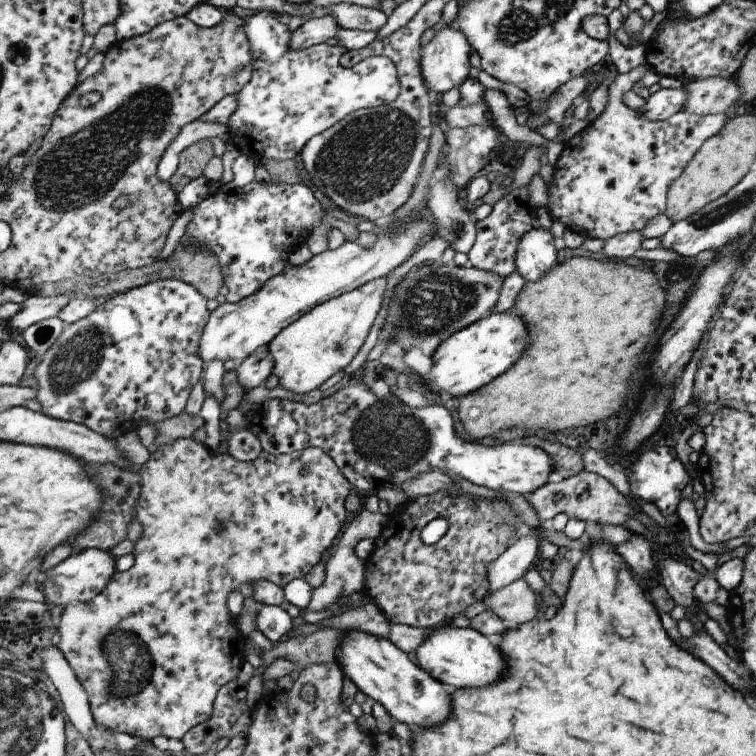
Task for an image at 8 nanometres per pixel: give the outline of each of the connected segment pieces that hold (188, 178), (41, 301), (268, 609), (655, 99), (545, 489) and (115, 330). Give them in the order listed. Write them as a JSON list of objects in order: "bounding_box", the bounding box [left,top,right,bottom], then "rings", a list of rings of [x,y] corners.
[{"bounding_box":[168,139,214,195],"rings":[[[204,139],[191,144],[180,153],[178,168],[168,182],[176,194],[181,195],[187,184],[203,174],[208,161],[214,157],[213,150],[210,139]]]},{"bounding_box":[7,295,73,332],"rings":[[[60,295],[57,297],[29,296],[22,301],[22,309],[7,321],[7,326],[22,332],[37,322],[56,317],[57,312],[70,300],[73,295]]]},{"bounding_box":[257,605,294,642],"rings":[[[259,605],[257,629],[271,641],[277,642],[294,628],[291,616],[276,605]]]},{"bounding_box":[634,88,686,121],"rings":[[[683,88],[660,89],[649,96],[642,108],[634,110],[638,115],[650,121],[663,121],[680,111],[685,100],[686,91]]]},{"bounding_box":[528,470,635,525],"rings":[[[584,470],[560,482],[550,481],[537,488],[528,502],[544,525],[548,525],[550,520],[560,512],[565,512],[569,518],[576,517],[596,525],[623,525],[624,522],[632,520],[635,514],[630,502],[606,478],[598,473]]]},{"bounding_box":[35,279,209,439],"rings":[[[156,279],[147,282],[145,285],[133,288],[128,292],[116,294],[103,302],[84,318],[68,324],[66,328],[56,338],[56,342],[42,355],[39,365],[36,367],[35,376],[37,386],[35,387],[35,400],[42,407],[41,413],[53,419],[61,421],[72,421],[79,425],[84,425],[95,433],[105,436],[107,439],[112,438],[114,430],[126,422],[126,420],[136,420],[138,422],[159,423],[163,420],[178,416],[186,408],[188,397],[190,396],[193,386],[199,381],[203,374],[204,362],[199,355],[202,333],[209,319],[209,311],[206,309],[207,298],[190,283],[182,279]]]}]

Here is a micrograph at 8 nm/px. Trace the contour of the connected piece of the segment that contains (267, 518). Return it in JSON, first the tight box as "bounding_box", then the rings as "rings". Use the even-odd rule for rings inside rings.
{"bounding_box":[56,439,352,741],"rings":[[[176,439],[164,444],[160,444],[159,448],[153,452],[149,460],[144,463],[141,467],[138,468],[139,477],[141,480],[141,493],[138,497],[137,505],[135,506],[135,520],[142,524],[142,535],[134,543],[133,551],[131,552],[134,555],[134,564],[125,571],[118,571],[112,575],[112,578],[107,582],[107,585],[104,587],[102,592],[99,592],[96,596],[93,596],[89,601],[80,601],[79,603],[70,603],[67,604],[63,613],[61,614],[60,625],[57,627],[58,634],[60,634],[60,644],[56,644],[56,647],[64,655],[64,658],[68,661],[68,664],[71,664],[71,667],[74,669],[76,676],[80,684],[83,684],[84,690],[87,692],[88,702],[90,703],[93,717],[95,722],[102,724],[104,728],[108,730],[113,730],[114,734],[116,733],[126,733],[131,734],[132,736],[137,736],[140,740],[151,741],[155,736],[166,736],[166,738],[181,738],[191,729],[194,728],[197,724],[206,722],[213,713],[213,702],[216,700],[218,691],[222,686],[228,684],[231,680],[236,679],[240,668],[245,662],[245,647],[247,646],[248,637],[246,637],[237,626],[237,622],[234,621],[234,618],[231,617],[231,613],[228,610],[226,605],[226,599],[228,594],[232,590],[240,588],[243,582],[250,583],[251,585],[255,580],[269,580],[270,582],[276,583],[278,586],[283,586],[288,584],[291,580],[303,578],[303,576],[321,560],[322,553],[326,553],[334,539],[338,538],[340,533],[343,530],[345,524],[349,521],[347,510],[345,509],[346,499],[348,493],[351,490],[352,486],[348,479],[342,474],[342,471],[332,457],[324,450],[318,447],[308,447],[301,451],[294,451],[290,454],[284,453],[281,455],[273,455],[269,452],[262,450],[262,452],[256,457],[256,460],[252,462],[242,462],[237,461],[235,458],[232,458],[228,453],[219,453],[211,452],[207,447],[201,443],[195,442],[194,439]],[[304,468],[308,469],[308,474],[302,474]]]}

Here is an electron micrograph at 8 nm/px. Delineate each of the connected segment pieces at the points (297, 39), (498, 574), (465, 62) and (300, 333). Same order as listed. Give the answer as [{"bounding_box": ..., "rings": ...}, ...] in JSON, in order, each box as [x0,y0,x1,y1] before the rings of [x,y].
[{"bounding_box":[288,16,339,51],"rings":[[[331,16],[304,21],[295,31],[291,32],[288,46],[295,51],[310,48],[312,45],[322,44],[335,37],[339,29]]]},{"bounding_box":[487,527,543,592],"rings":[[[535,527],[531,528],[526,536],[510,545],[509,549],[488,567],[487,575],[492,592],[522,579],[528,571],[528,566],[534,562],[534,557],[539,553],[543,542],[539,528]]]},{"bounding_box":[420,25,471,94],"rings":[[[456,25],[446,27],[420,51],[425,87],[436,94],[458,88],[470,74],[471,44]]]},{"bounding_box":[268,277,386,394],"rings":[[[384,277],[368,281],[350,292],[315,306],[283,328],[268,344],[273,360],[271,374],[278,378],[278,384],[288,392],[306,394],[346,368],[366,342],[366,336],[382,308],[386,284]]]}]

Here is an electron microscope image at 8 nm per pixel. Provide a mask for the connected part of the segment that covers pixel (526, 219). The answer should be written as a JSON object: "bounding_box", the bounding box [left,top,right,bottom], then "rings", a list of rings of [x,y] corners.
{"bounding_box":[467,186,537,278],"rings":[[[527,186],[497,201],[486,218],[475,222],[476,238],[470,252],[467,252],[472,267],[498,273],[502,278],[516,271],[516,249],[521,236],[533,227],[532,217],[536,217],[537,208],[531,203]]]}

